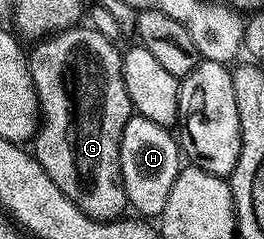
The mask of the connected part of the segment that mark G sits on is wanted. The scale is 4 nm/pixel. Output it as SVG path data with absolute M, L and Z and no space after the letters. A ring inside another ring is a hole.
M89 25L67 27L64 31L39 38L35 43L38 44L34 48L29 48L28 62L34 92L38 95L40 126L32 140L32 154L44 173L48 173L52 181L56 181L56 189L68 196L84 214L93 219L117 219L125 212L122 210L127 210L128 207L120 169L120 141L124 125L128 125L132 114L128 89L122 80L122 56L119 48L114 48L115 44L111 39ZM74 79L90 79L86 83L87 88L82 87L78 91L82 99L70 99L78 87ZM94 79L106 79L106 99L86 99L90 91L98 87Z

